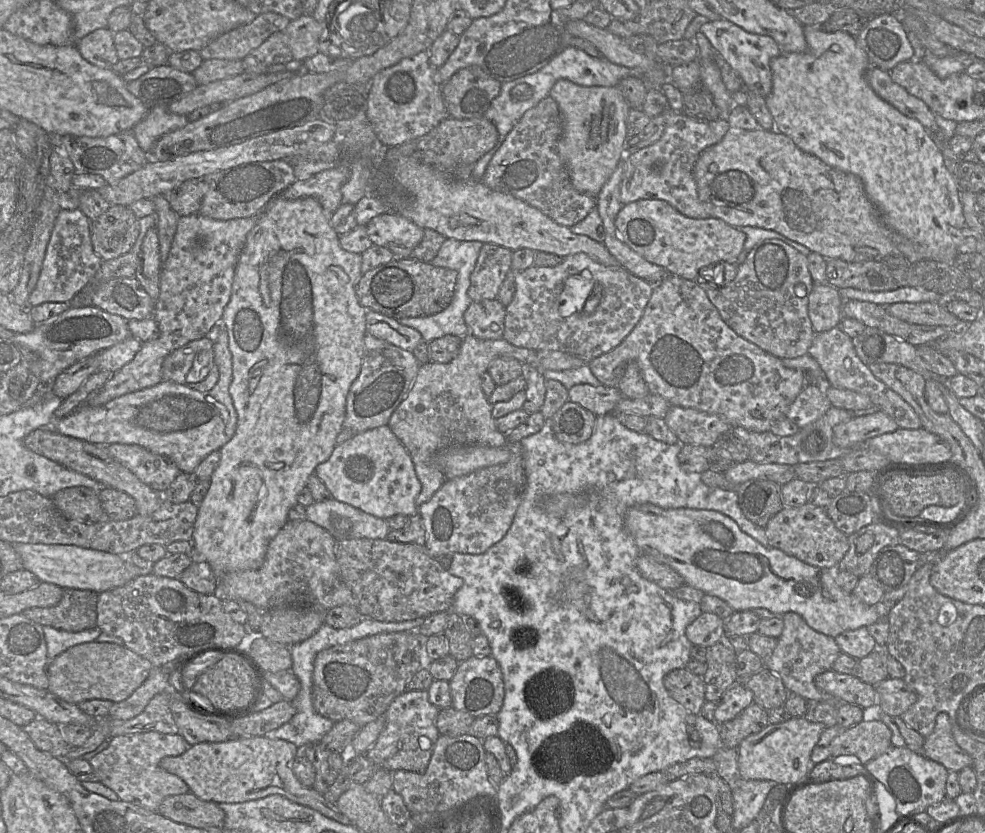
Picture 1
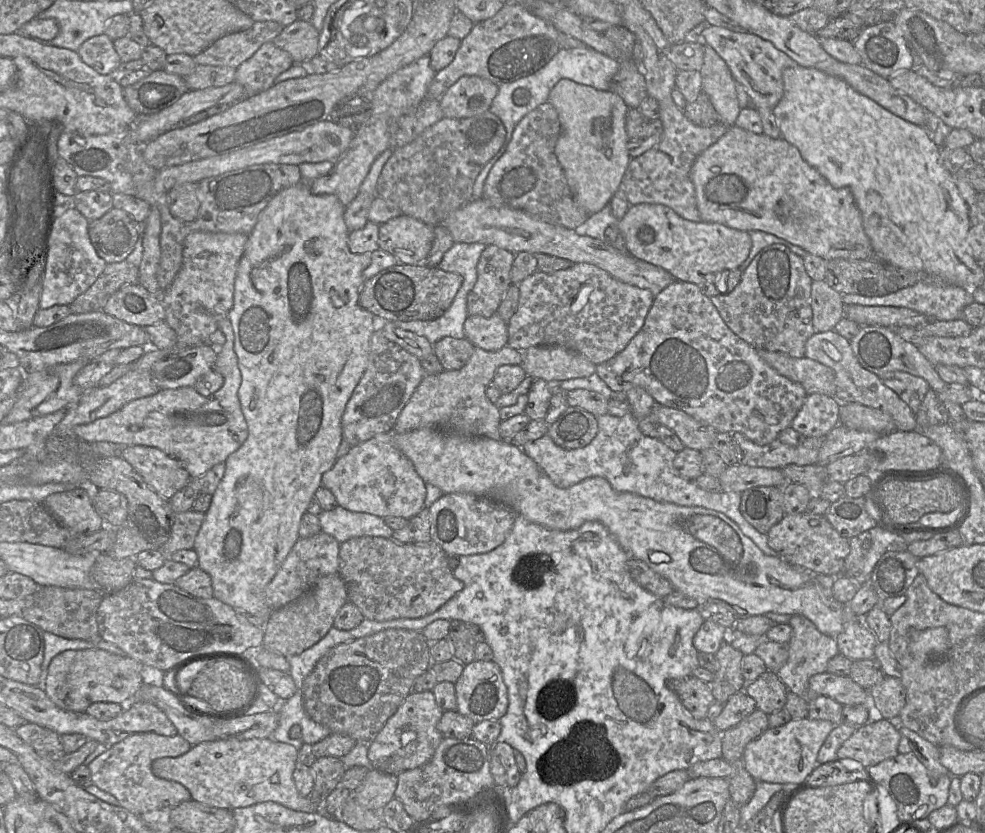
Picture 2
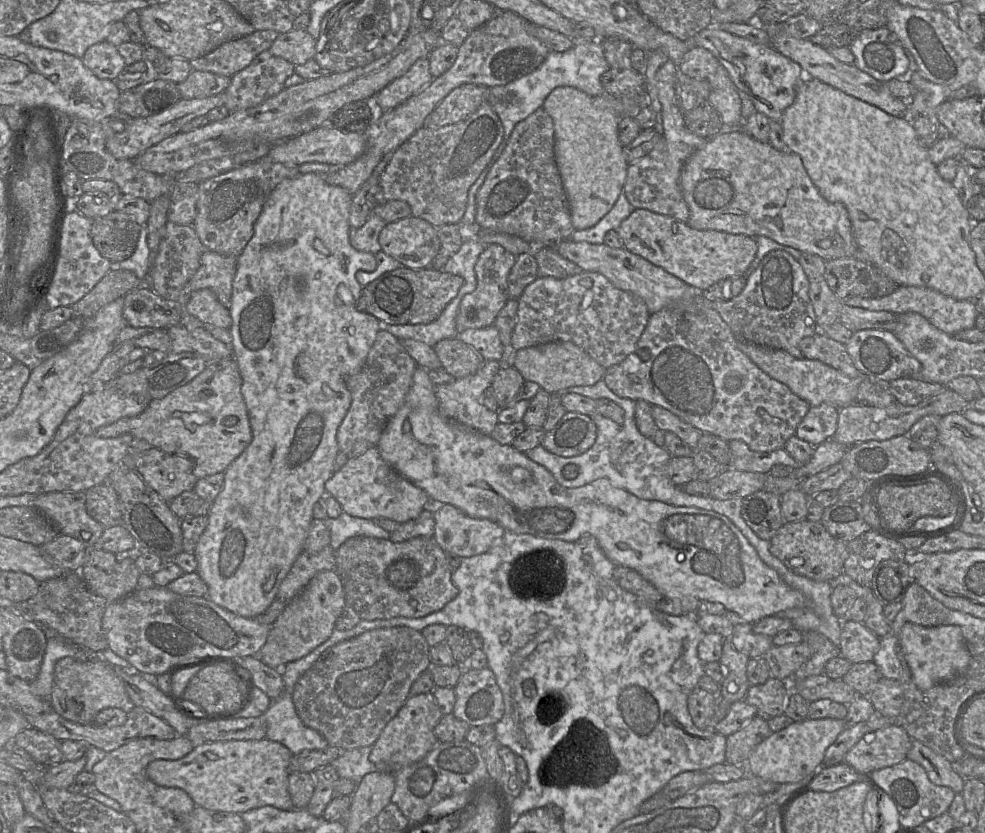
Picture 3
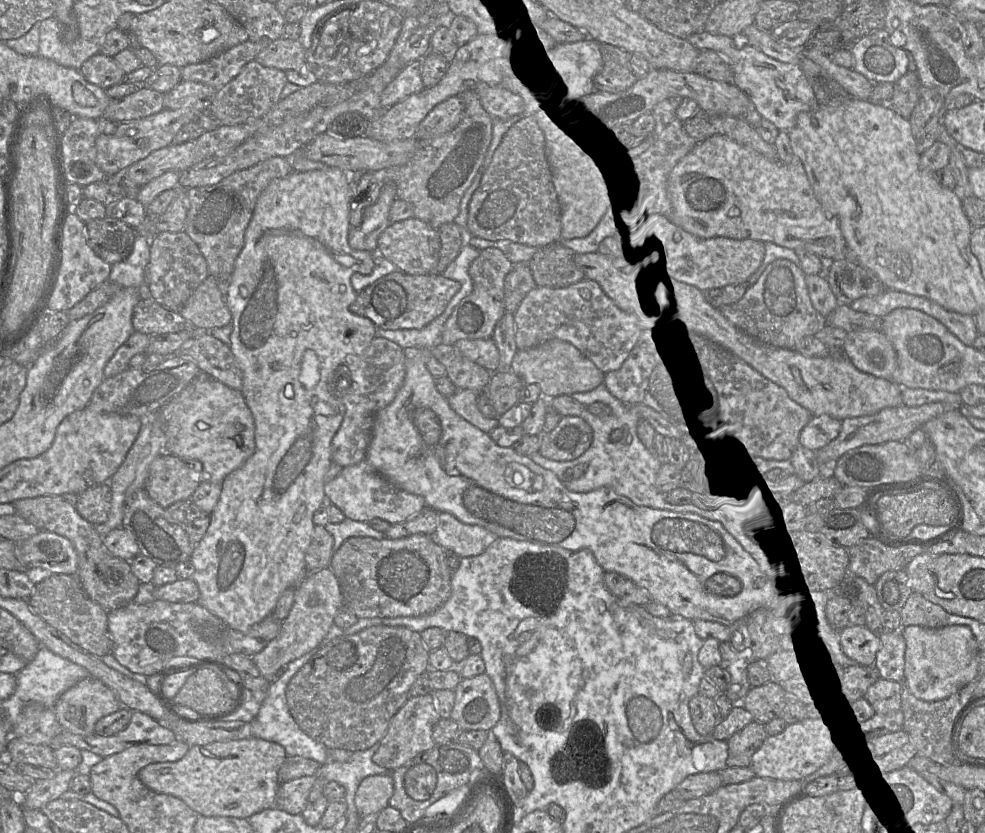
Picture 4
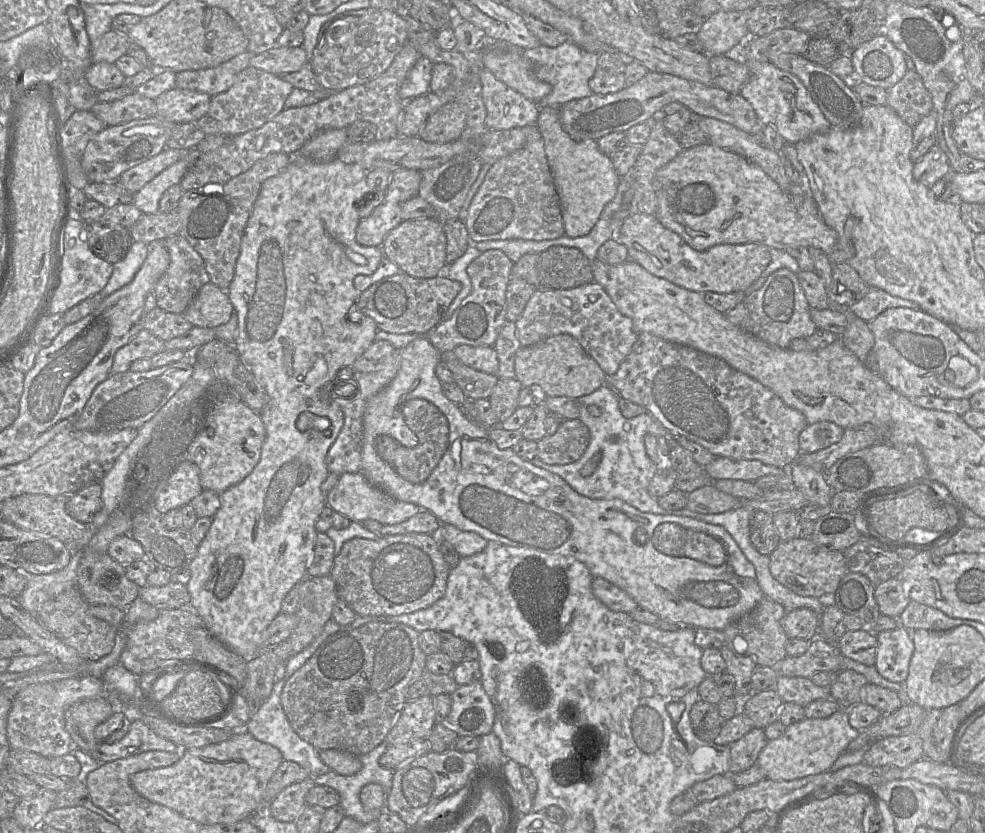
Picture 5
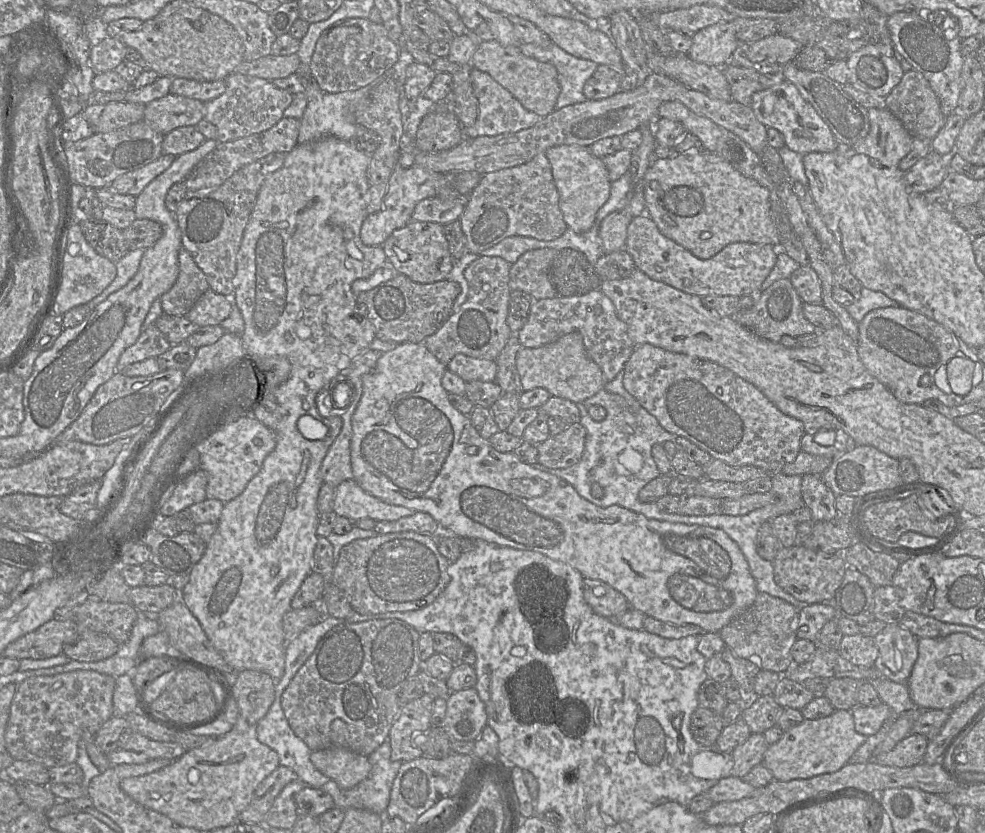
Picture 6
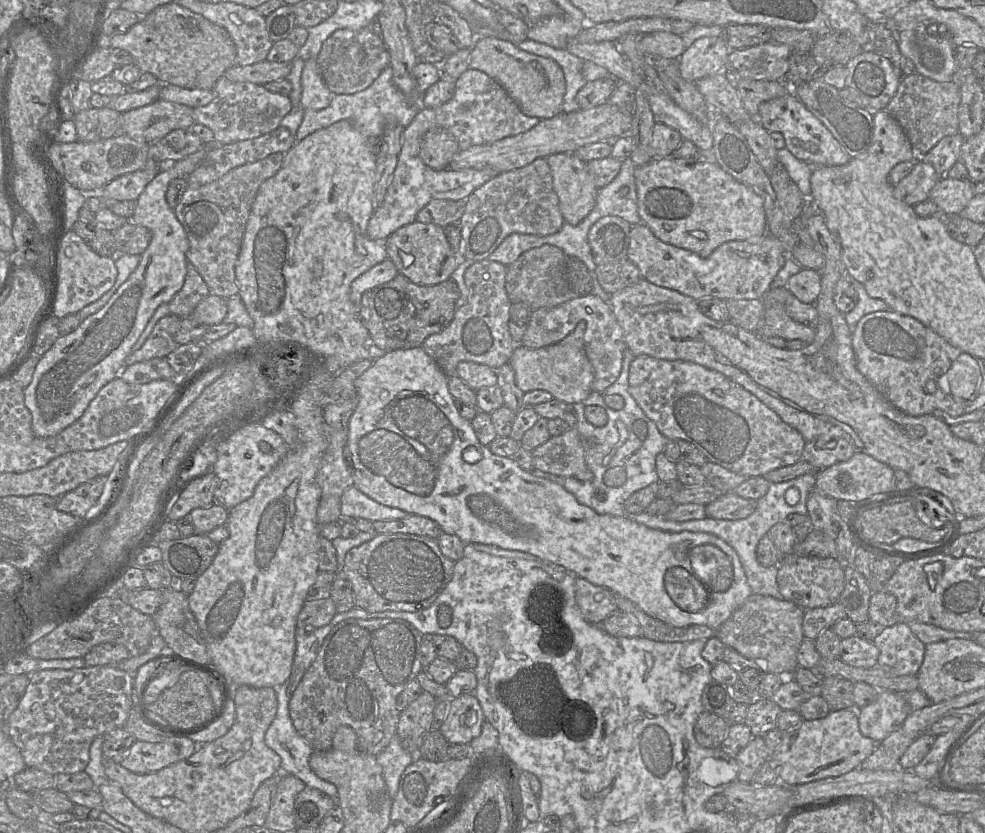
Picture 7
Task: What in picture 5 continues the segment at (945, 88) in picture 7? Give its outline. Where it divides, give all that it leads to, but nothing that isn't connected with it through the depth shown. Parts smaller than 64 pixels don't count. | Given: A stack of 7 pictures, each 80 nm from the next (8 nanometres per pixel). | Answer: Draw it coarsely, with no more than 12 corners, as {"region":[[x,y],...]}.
{"region":[[916,70],[888,89],[887,103],[912,128],[933,110]]}

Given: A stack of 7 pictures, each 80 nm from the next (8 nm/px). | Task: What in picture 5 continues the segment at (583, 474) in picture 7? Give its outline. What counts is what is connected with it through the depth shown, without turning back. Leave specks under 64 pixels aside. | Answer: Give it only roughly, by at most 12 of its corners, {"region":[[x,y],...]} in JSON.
{"region":[[579,418],[563,420],[537,442],[546,464],[570,464],[583,456],[590,431]]}

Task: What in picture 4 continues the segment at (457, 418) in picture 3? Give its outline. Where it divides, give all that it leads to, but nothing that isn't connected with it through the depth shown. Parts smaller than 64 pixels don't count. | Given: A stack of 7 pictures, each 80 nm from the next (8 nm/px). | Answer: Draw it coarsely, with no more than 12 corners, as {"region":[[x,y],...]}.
{"region":[[458,389],[447,398],[463,419],[485,433],[499,426],[477,406],[478,393]]}

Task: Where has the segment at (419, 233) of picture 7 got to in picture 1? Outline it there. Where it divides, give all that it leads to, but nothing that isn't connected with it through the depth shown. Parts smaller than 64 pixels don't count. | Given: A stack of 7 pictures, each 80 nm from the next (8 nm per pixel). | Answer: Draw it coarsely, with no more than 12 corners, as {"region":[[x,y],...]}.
{"region":[[396,212],[365,227],[371,242],[411,257],[423,228]]}

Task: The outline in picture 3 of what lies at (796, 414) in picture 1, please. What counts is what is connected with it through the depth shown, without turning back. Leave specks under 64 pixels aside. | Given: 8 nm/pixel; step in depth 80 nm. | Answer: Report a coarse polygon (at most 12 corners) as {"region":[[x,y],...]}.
{"region":[[811,406],[796,435],[816,447],[834,436],[839,409]]}

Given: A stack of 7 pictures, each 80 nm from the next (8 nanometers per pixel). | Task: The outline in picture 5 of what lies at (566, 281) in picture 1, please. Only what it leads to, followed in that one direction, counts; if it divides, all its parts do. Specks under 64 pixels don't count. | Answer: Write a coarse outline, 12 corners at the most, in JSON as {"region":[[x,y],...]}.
{"region":[[596,281],[536,289],[522,347],[573,336],[607,376],[639,336]]}

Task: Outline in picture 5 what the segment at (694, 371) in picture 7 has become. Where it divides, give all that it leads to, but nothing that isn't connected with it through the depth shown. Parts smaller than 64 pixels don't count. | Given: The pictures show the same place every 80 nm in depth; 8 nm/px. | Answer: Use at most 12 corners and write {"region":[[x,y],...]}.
{"region":[[639,334],[608,383],[715,457],[787,470],[800,411]]}

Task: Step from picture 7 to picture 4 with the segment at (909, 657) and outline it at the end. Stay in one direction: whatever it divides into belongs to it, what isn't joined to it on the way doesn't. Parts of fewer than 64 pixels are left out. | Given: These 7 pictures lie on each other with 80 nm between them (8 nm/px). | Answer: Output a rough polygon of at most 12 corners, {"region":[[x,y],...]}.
{"region":[[882,631],[874,667],[880,678],[903,682],[906,641]]}

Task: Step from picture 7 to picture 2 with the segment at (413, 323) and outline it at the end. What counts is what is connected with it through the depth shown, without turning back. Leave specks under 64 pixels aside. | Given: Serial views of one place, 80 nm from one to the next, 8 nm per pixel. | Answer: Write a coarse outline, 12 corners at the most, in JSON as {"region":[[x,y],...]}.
{"region":[[398,263],[364,281],[359,304],[390,322],[434,320],[461,275]]}

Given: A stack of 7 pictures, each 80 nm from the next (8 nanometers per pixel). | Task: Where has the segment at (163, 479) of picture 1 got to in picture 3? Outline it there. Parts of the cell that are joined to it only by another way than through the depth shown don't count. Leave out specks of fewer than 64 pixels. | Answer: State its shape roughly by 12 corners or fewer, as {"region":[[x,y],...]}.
{"region":[[150,448],[135,470],[170,502],[194,490],[194,462]]}

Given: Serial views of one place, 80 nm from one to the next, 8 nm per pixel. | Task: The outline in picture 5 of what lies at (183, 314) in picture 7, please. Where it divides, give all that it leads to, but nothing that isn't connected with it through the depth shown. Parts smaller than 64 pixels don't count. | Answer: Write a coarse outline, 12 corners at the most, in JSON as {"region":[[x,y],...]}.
{"region":[[183,236],[164,239],[170,264],[153,293],[159,308],[183,314],[210,281]]}

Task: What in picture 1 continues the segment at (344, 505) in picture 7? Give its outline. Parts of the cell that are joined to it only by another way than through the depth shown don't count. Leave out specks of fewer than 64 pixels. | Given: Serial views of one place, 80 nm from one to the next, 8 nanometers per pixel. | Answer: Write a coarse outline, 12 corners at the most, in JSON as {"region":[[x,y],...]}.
{"region":[[388,425],[336,445],[315,474],[379,518],[418,513],[412,458]]}

